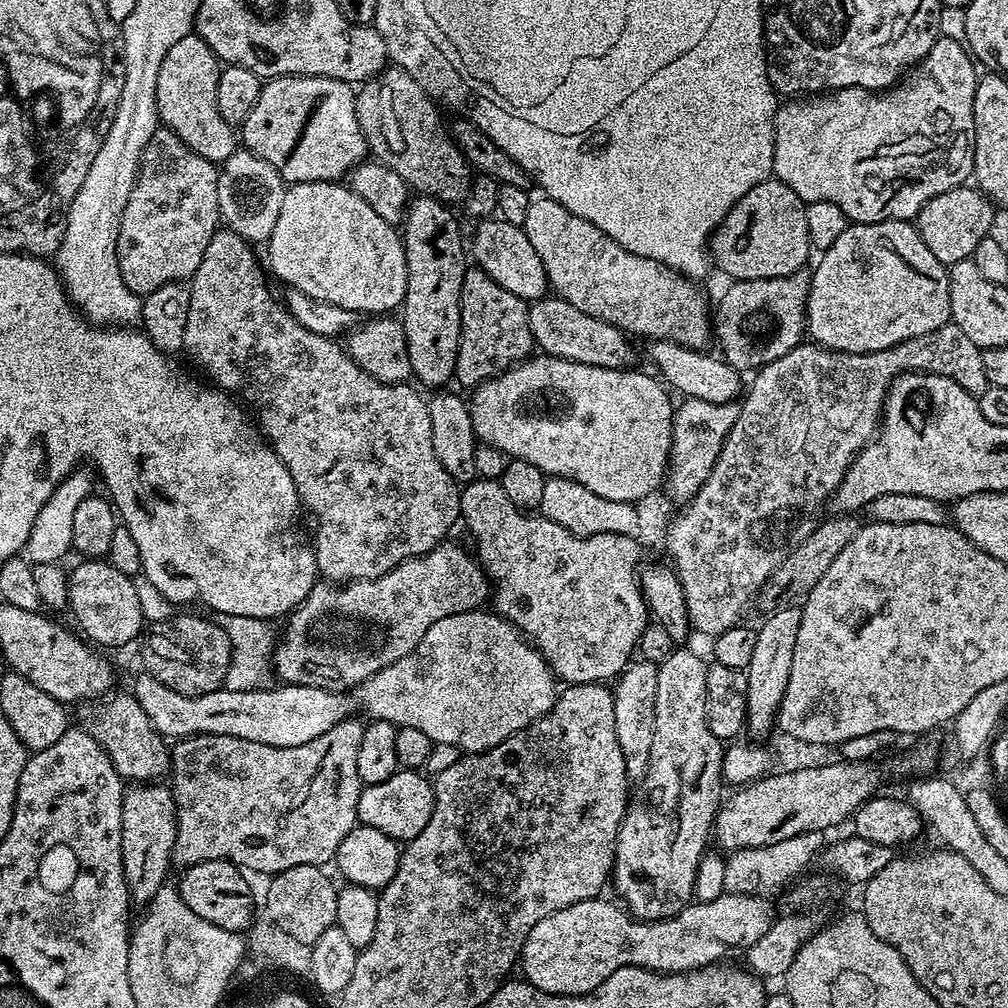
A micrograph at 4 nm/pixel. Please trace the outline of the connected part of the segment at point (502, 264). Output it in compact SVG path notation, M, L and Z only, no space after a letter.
M499 218L481 219L475 226L476 233L473 234L472 240L470 236L470 256L471 259L472 256L476 259L473 260L475 267L490 274L490 278L494 278L494 282L498 282L502 290L510 290L510 294L526 302L543 300L549 295L550 289L542 258L538 258L538 253L535 252L530 238L526 238L523 228Z

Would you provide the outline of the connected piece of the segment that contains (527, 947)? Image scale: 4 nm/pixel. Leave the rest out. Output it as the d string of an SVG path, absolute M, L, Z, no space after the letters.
M725 891L713 900L689 902L673 916L664 920L637 920L619 903L611 904L605 898L574 902L566 910L558 910L538 922L530 930L526 942L520 951L518 968L523 979L546 994L559 996L581 996L593 992L614 970L619 968L648 968L651 972L689 972L695 968L705 968L707 964L723 961L731 948L743 949L758 942L766 930L770 930L772 921L778 912L772 909L771 899L764 896L750 896L746 892Z

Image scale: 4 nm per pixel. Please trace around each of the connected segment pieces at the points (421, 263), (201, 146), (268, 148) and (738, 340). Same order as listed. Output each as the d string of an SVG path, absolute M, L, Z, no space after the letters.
M413 195L408 202L408 211L404 213L402 221L402 239L404 241L404 253L406 254L406 266L408 267L408 277L406 278L406 294L402 305L402 323L406 334L406 350L410 350L410 366L412 375L418 381L421 380L426 387L431 390L440 390L445 387L447 380L451 381L456 375L456 359L460 349L460 295L462 294L462 278L466 271L464 256L466 260L466 240L460 237L460 224L452 217L453 209L445 204L443 200L436 200L433 196Z
M190 34L174 42L166 58L162 58L156 86L156 115L159 123L178 134L178 138L182 138L190 150L210 161L217 159L216 148L212 145L212 120L221 67L210 46L206 46L200 36Z
M278 76L269 79L261 87L258 102L254 102L254 110L250 110L250 118L246 118L239 132L244 139L243 147L274 166L288 184L323 180L340 182L366 159L364 135L356 113L356 92L353 85L334 78Z
M801 270L786 278L729 283L720 305L714 308L714 344L720 347L718 352L724 361L734 366L737 372L748 374L765 368L770 362L782 358L782 354L790 354L790 350L798 347L805 339L808 327L811 281L811 271Z

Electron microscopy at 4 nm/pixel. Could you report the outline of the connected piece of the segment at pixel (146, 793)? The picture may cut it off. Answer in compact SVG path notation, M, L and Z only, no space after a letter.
M147 782L133 783L131 786L125 787L124 797L122 798L122 866L124 867L124 877L126 878L126 886L128 887L128 898L133 905L146 906L154 898L154 894L158 894L160 888L165 887L168 876L168 868L173 865L172 851L174 850L174 838L176 837L176 803L172 797L171 787L164 782Z

